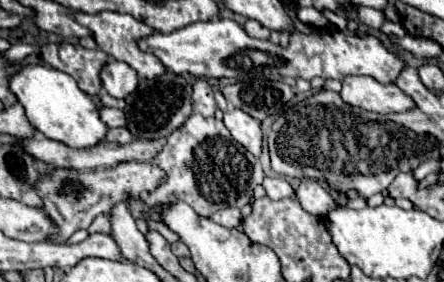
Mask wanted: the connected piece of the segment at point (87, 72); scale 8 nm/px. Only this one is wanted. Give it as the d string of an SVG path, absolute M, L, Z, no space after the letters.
M59 43L59 45L43 45L41 57L51 67L69 73L75 77L79 87L95 97L101 91L101 69L109 61L109 55L101 49L85 49L73 43Z

